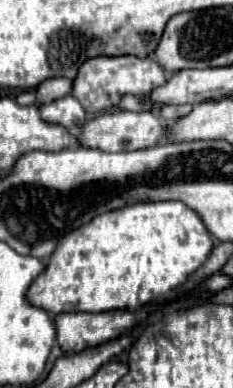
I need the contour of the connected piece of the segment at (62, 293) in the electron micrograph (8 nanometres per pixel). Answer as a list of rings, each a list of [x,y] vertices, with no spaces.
[[[182,201],[134,203],[122,209],[102,213],[90,223],[70,231],[56,245],[52,257],[46,263],[46,269],[28,287],[26,299],[34,307],[40,307],[54,315],[64,311],[138,311],[144,305],[162,303],[168,293],[180,287],[188,279],[188,275],[206,261],[206,255],[212,251],[212,247],[214,243],[202,219]]]

